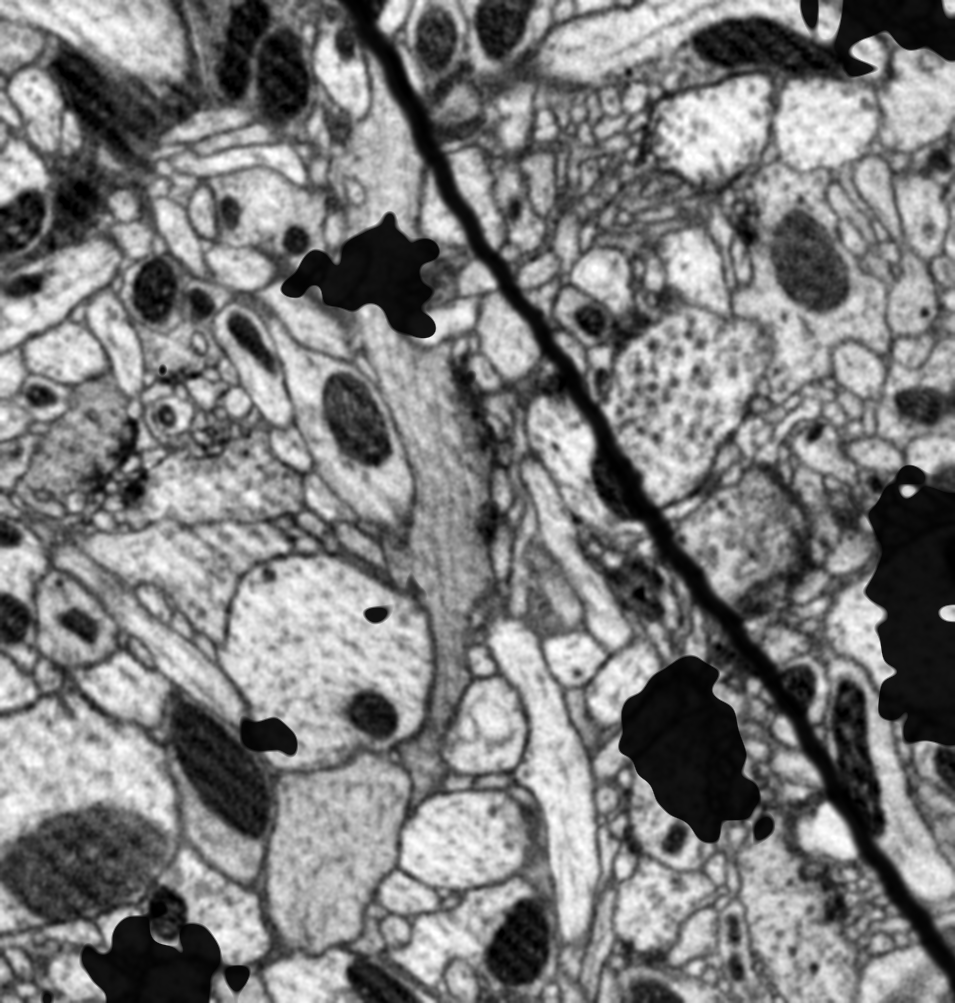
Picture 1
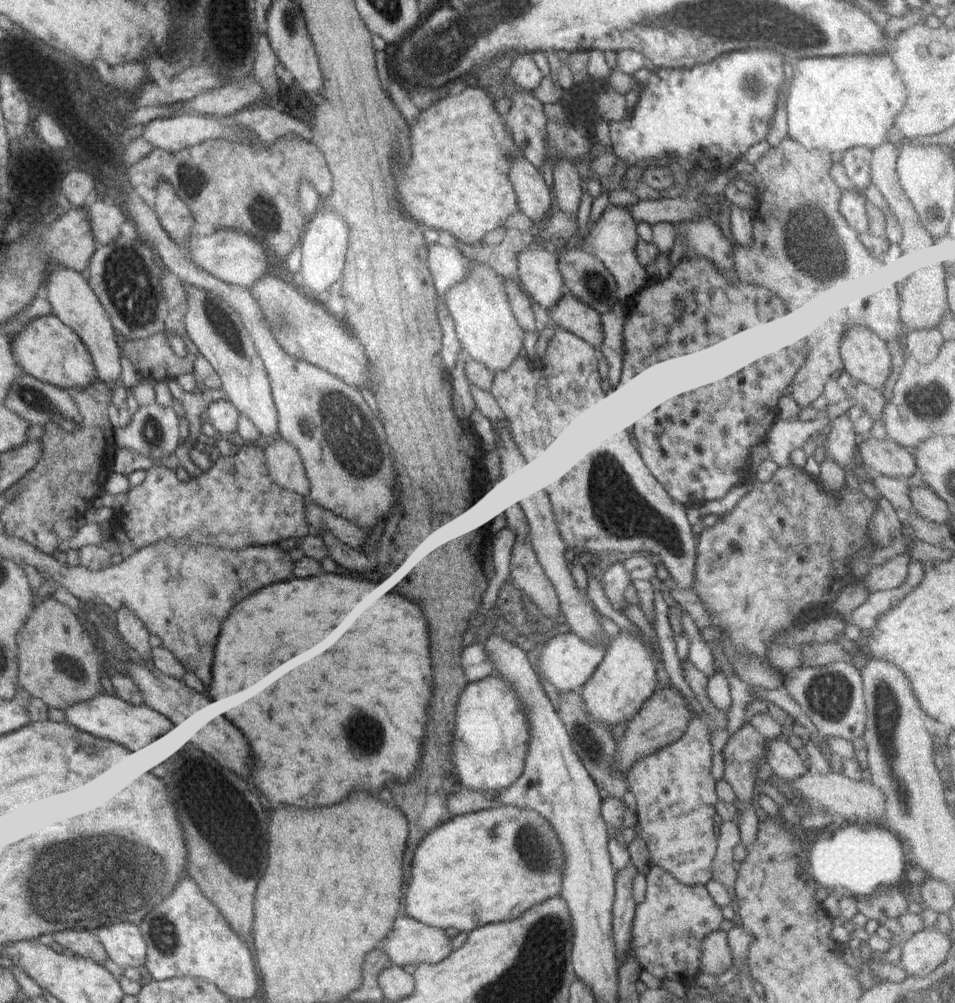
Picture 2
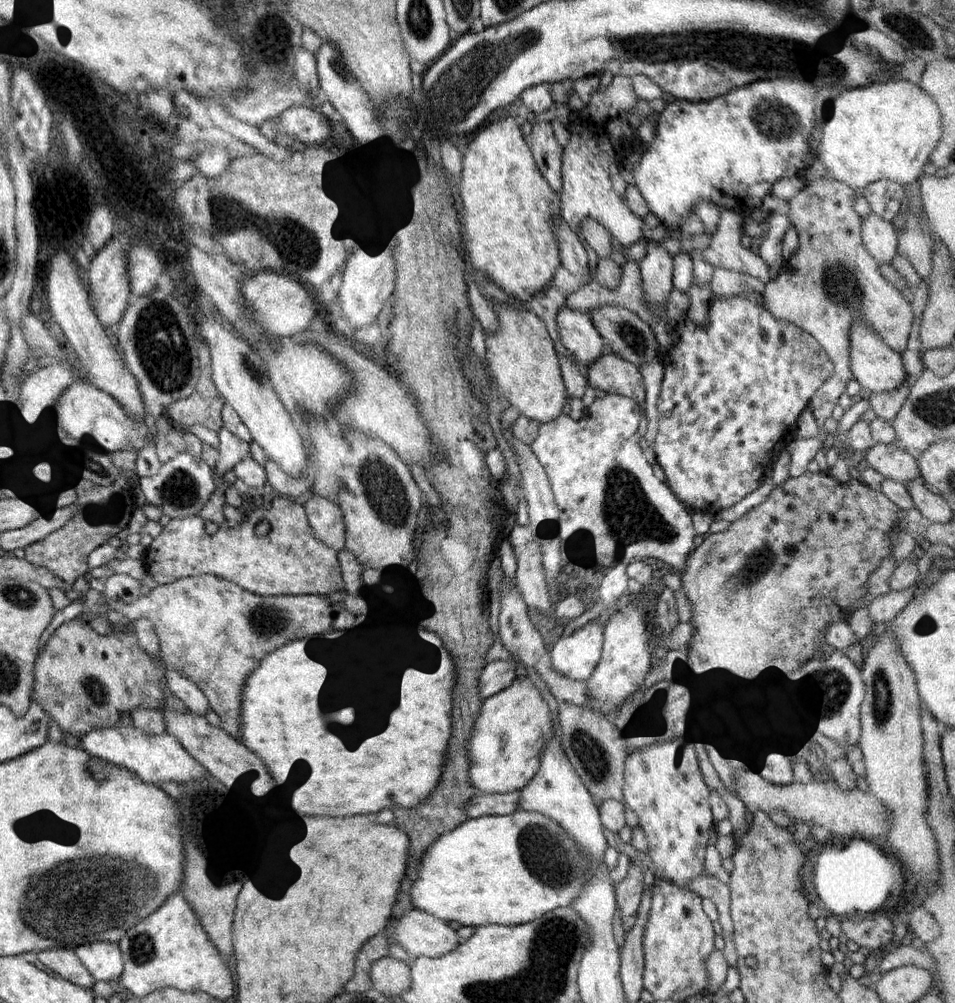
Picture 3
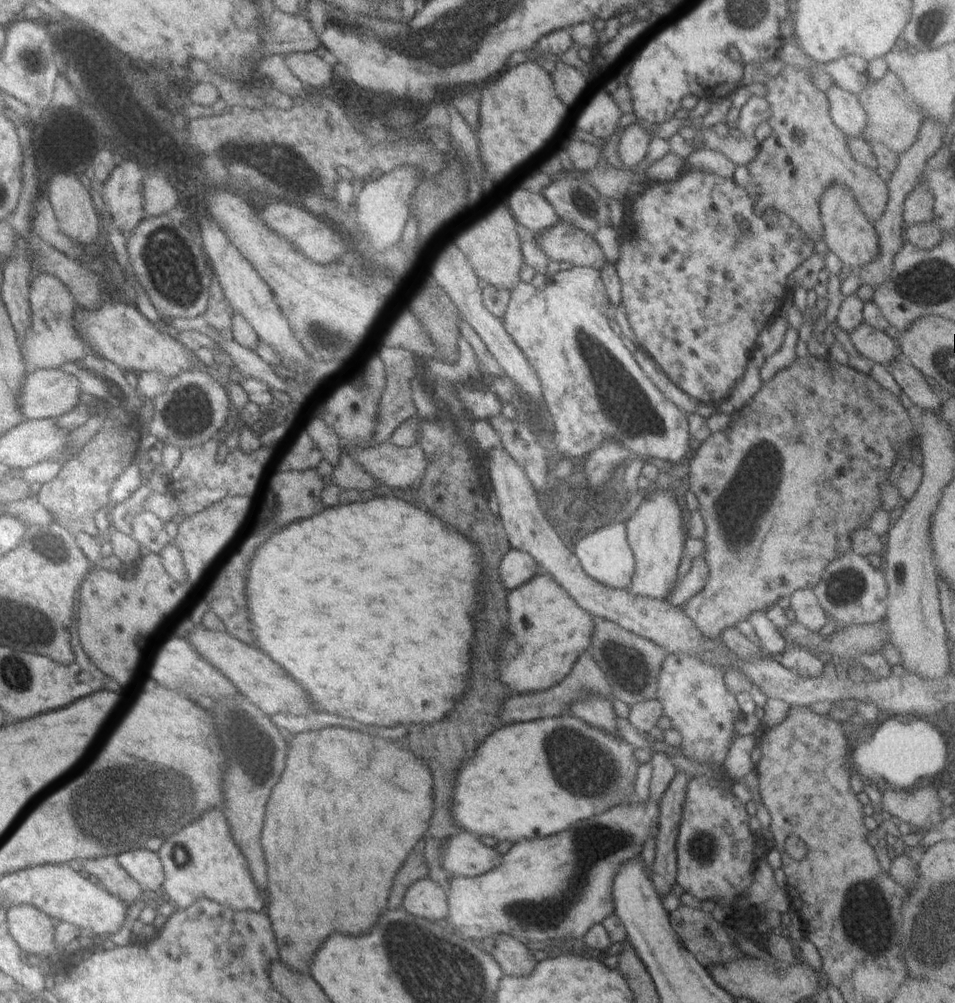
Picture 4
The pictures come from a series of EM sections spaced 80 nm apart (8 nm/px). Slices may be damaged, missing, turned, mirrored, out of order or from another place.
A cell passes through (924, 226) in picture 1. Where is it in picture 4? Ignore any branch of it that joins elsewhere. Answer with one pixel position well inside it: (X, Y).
(934, 78)

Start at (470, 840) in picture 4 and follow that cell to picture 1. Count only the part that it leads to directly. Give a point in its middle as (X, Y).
(400, 893)

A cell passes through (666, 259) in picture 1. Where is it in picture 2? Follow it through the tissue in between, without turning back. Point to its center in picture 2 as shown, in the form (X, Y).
(704, 239)

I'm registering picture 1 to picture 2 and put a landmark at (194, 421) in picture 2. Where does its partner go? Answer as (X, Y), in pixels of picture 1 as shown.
(208, 409)

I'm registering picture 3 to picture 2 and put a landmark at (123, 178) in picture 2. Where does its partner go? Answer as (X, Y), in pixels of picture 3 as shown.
(150, 214)

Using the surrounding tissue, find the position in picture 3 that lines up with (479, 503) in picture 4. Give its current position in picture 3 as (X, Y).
(480, 615)

